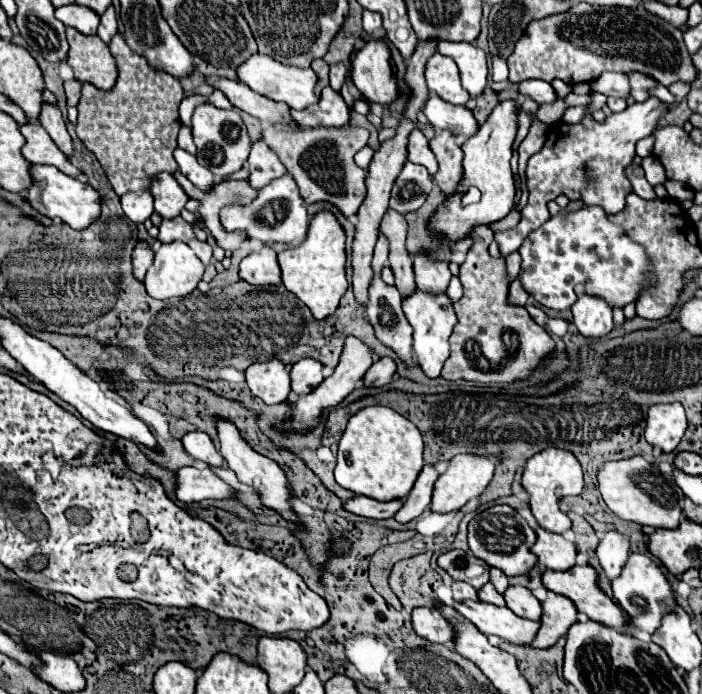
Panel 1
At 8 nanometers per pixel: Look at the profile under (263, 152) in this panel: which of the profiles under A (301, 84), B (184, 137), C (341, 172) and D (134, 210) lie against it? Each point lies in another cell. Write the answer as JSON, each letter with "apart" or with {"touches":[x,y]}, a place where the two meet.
{"A":"apart","B":"apart","C":{"touches":[276,154]},"D":"apart"}

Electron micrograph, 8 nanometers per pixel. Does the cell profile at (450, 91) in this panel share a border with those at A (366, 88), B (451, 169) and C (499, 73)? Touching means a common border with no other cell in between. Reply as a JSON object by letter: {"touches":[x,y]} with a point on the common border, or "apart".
{"A":"apart","B":"apart","C":"apart"}

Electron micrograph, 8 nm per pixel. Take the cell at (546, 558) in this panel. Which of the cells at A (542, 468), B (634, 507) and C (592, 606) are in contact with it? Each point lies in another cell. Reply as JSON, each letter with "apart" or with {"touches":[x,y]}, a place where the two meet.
{"A":{"touches":[551,530]},"B":"apart","C":{"touches":[560,570]}}

